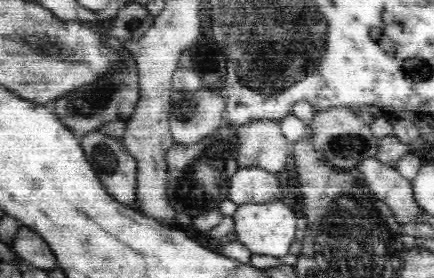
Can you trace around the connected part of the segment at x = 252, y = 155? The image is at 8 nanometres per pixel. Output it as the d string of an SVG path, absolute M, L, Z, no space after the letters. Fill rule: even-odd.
M252 120L237 130L238 168L257 167L274 174L285 170L290 146L280 120Z

